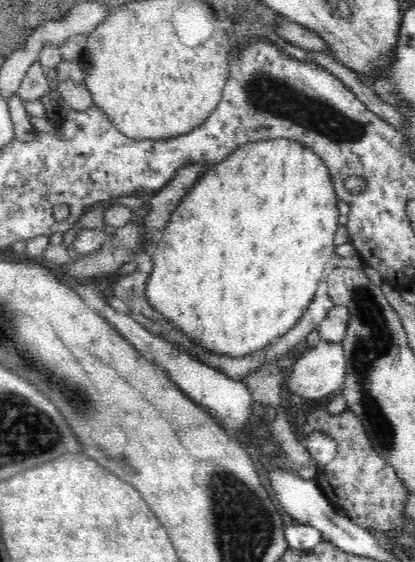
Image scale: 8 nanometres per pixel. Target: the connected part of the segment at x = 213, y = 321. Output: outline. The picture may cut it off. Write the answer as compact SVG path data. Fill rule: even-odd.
M267 139L267 141L255 141L245 143L241 147L235 147L227 159L221 163L211 165L201 175L200 181L181 199L181 203L175 207L171 219L167 223L167 229L153 248L152 272L146 283L146 296L151 307L165 317L170 326L181 330L181 333L191 339L193 343L205 347L207 351L213 351L227 357L245 357L249 353L257 353L261 349L267 349L279 337L285 335L289 329L293 329L311 301L315 299L319 281L323 280L323 271L329 259L335 254L335 234L339 210L335 187L331 182L331 175L323 160L302 143L291 139Z

